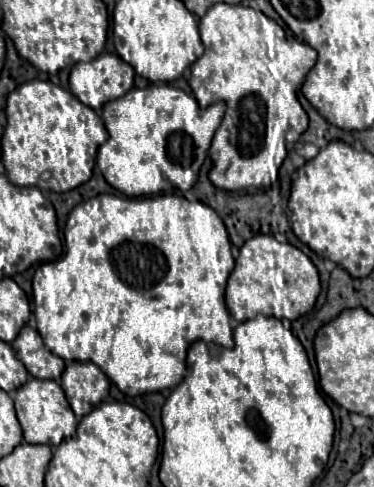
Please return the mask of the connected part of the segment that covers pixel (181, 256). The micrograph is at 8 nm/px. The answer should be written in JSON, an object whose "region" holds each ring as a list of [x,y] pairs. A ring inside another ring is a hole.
{"region":[[[101,194],[87,202],[77,204],[65,224],[65,254],[59,260],[45,262],[35,270],[33,276],[33,302],[35,302],[35,320],[37,332],[43,338],[43,344],[55,356],[61,356],[65,362],[93,362],[97,364],[127,396],[137,396],[145,392],[157,392],[165,388],[175,388],[185,378],[185,358],[187,348],[197,340],[215,342],[219,346],[233,346],[233,330],[229,324],[229,312],[225,308],[225,282],[233,270],[231,242],[219,214],[201,201],[189,201],[177,194],[159,194],[147,198],[125,198],[117,194]]]}

